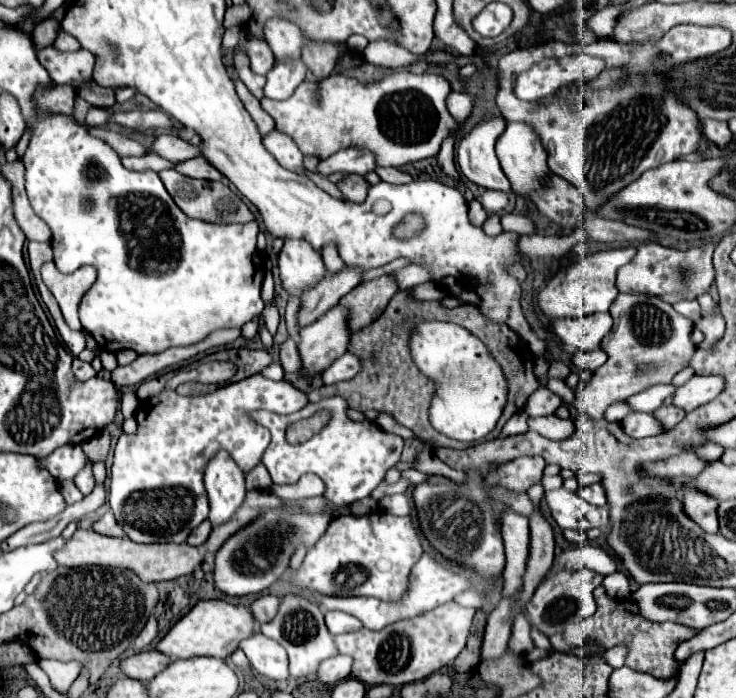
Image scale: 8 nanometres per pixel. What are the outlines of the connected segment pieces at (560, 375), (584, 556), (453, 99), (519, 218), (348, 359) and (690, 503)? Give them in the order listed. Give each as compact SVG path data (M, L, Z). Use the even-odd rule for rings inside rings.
M554 361L554 363L550 363L550 369L548 369L548 377L550 379L566 379L568 377L568 373L570 373L570 369L562 363L562 361Z
M590 545L590 547L574 547L558 555L550 571L562 571L562 569L570 569L570 571L590 569L600 575L610 575L616 571L616 563L604 549Z
M452 91L450 97L448 97L448 109L450 109L450 113L452 113L458 121L462 121L462 119L466 119L466 117L472 113L476 101L478 101L476 95Z
M504 213L502 227L504 227L504 231L516 231L520 235L534 235L536 233L536 225L532 223L532 219L528 219L522 213Z
M344 353L340 359L336 359L324 373L322 373L322 383L324 385L332 385L332 383L340 383L346 379L352 379L358 371L360 371L360 361L358 357Z
M684 487L682 503L690 519L694 519L706 533L718 533L718 499L710 499L710 495L696 491L696 487Z

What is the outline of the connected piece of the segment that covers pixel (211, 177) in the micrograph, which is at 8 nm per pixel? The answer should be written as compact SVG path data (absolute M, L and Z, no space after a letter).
M204 157L198 159L188 159L182 163L174 165L174 171L186 175L186 177L196 177L196 179L208 179L208 181L222 181L222 173L214 169Z

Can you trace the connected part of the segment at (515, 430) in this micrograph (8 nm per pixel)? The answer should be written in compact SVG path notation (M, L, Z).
M520 411L518 415L514 415L502 429L502 435L508 437L508 435L520 435L520 433L526 433L528 431L528 415L526 411Z

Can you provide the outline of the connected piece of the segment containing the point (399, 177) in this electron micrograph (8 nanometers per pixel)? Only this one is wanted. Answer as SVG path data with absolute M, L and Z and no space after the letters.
M378 167L376 173L380 175L382 181L388 181L388 183L410 183L410 181L412 181L412 177L410 177L406 171L400 171L400 169L396 169L396 167L392 167L392 169L388 169L388 167L382 169L382 167Z

